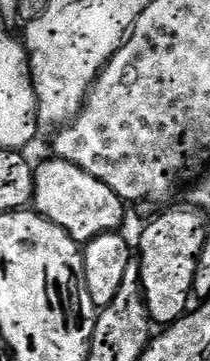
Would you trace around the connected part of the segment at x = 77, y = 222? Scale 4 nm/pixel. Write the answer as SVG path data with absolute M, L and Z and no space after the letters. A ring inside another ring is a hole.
M51 156L48 162L35 166L34 209L43 217L57 224L75 242L86 244L102 234L114 234L123 222L125 203L122 198L109 188L109 184L101 184L97 176L89 176L77 164L69 164L65 160Z

